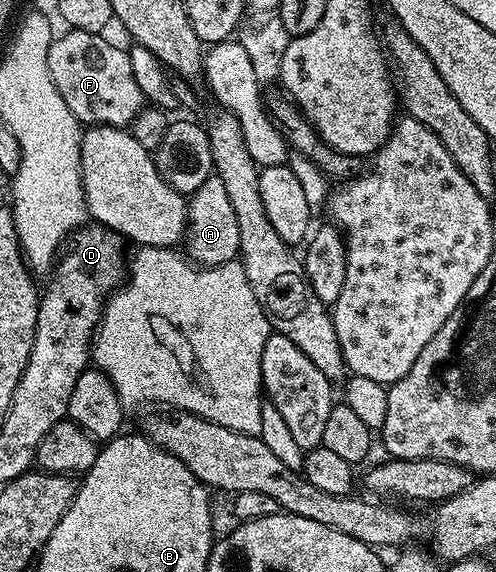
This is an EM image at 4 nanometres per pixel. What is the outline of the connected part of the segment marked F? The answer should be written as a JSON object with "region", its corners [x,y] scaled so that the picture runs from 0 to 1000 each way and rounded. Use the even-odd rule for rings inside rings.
{"region":[[[135,49],[133,58],[119,56],[109,73],[97,82],[97,131],[105,131],[105,145],[113,145],[113,159],[121,159],[121,173],[137,180],[137,194],[153,201],[167,220],[234,219],[260,220],[262,212],[290,187],[290,171],[282,150],[274,145],[274,131],[266,131],[266,110],[260,91],[252,84],[212,72],[206,58],[179,58],[159,51]]]}

